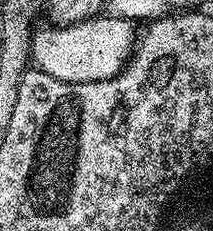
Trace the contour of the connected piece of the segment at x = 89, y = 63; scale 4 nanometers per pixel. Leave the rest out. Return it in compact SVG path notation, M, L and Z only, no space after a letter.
M103 16L98 20L88 21L86 24L68 25L66 28L60 29L63 30L60 34L39 34L39 32L35 32L31 36L29 58L38 69L44 70L46 74L54 74L57 80L65 80L66 82L109 80L112 74L118 74L120 69L127 65L129 51L137 41L137 30L131 26L134 25L129 24L126 18Z

